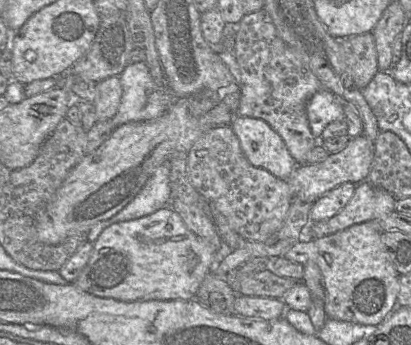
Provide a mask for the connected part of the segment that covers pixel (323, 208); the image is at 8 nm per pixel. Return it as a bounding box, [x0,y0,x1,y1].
[310,183,356,223]

